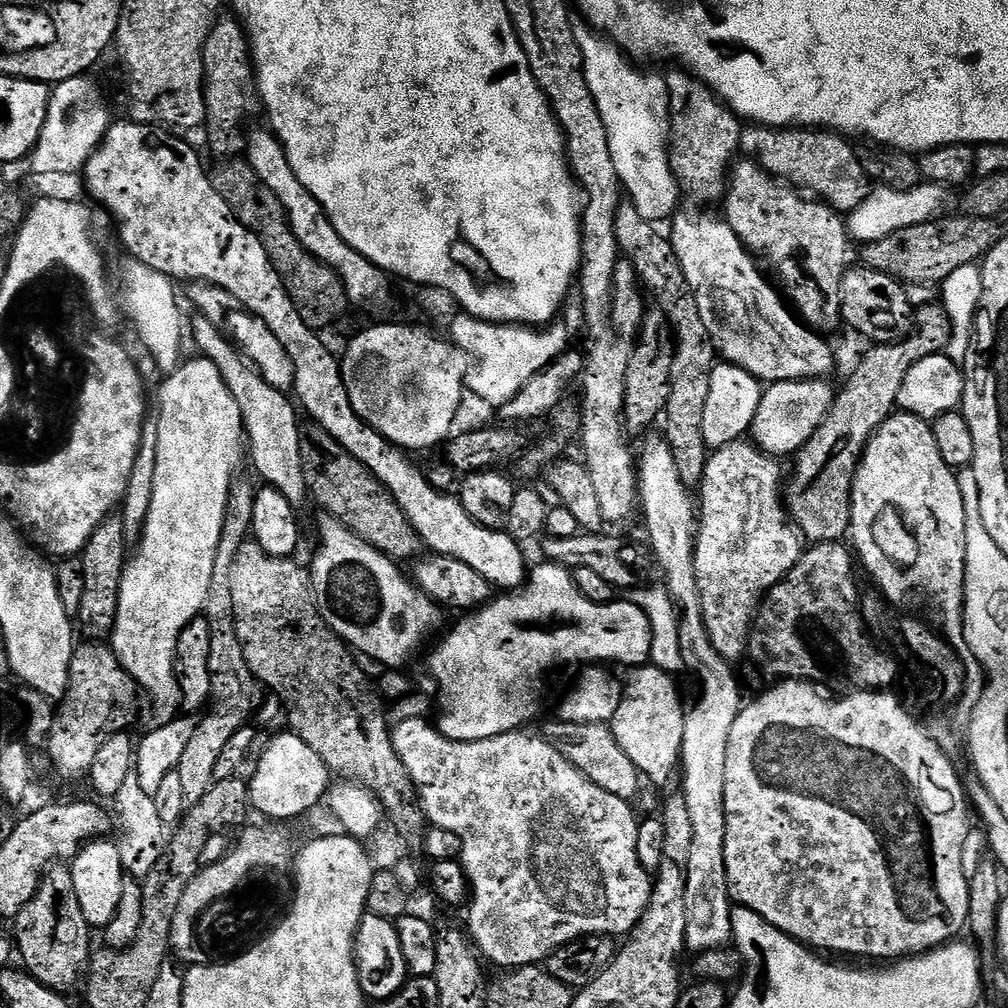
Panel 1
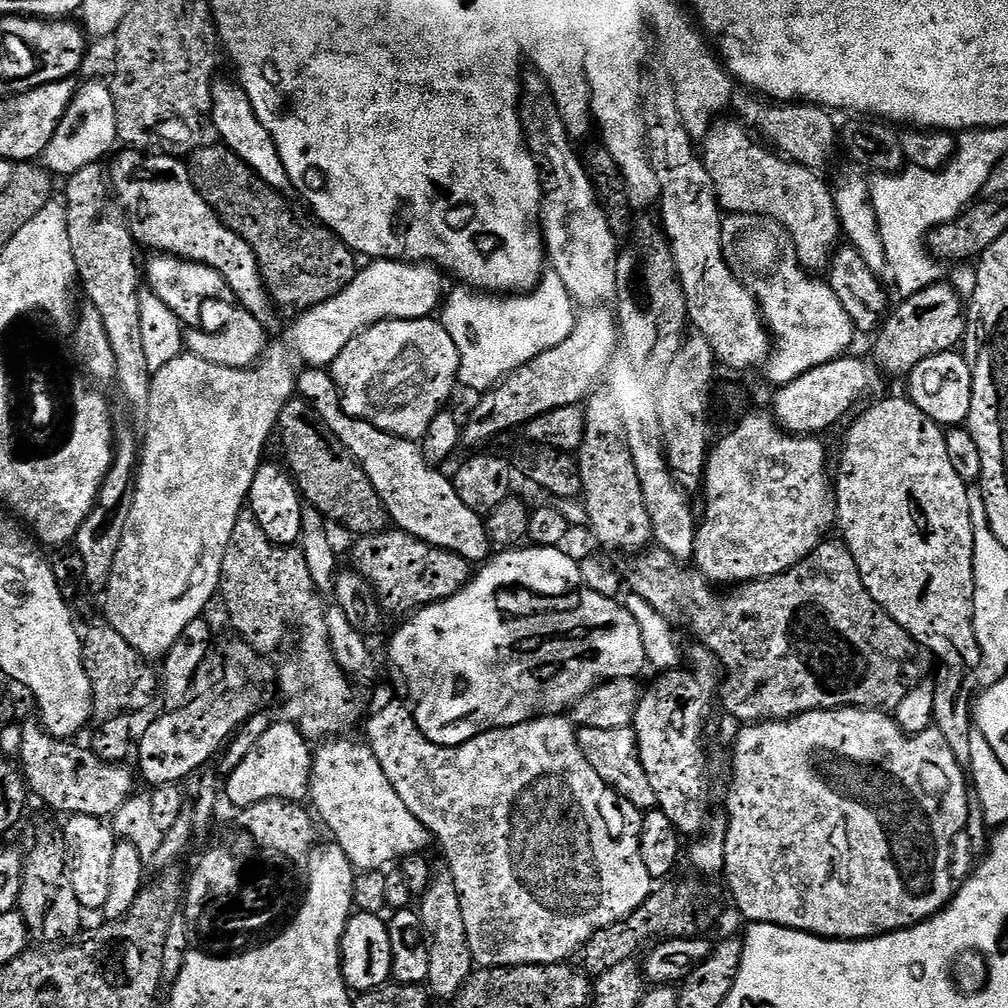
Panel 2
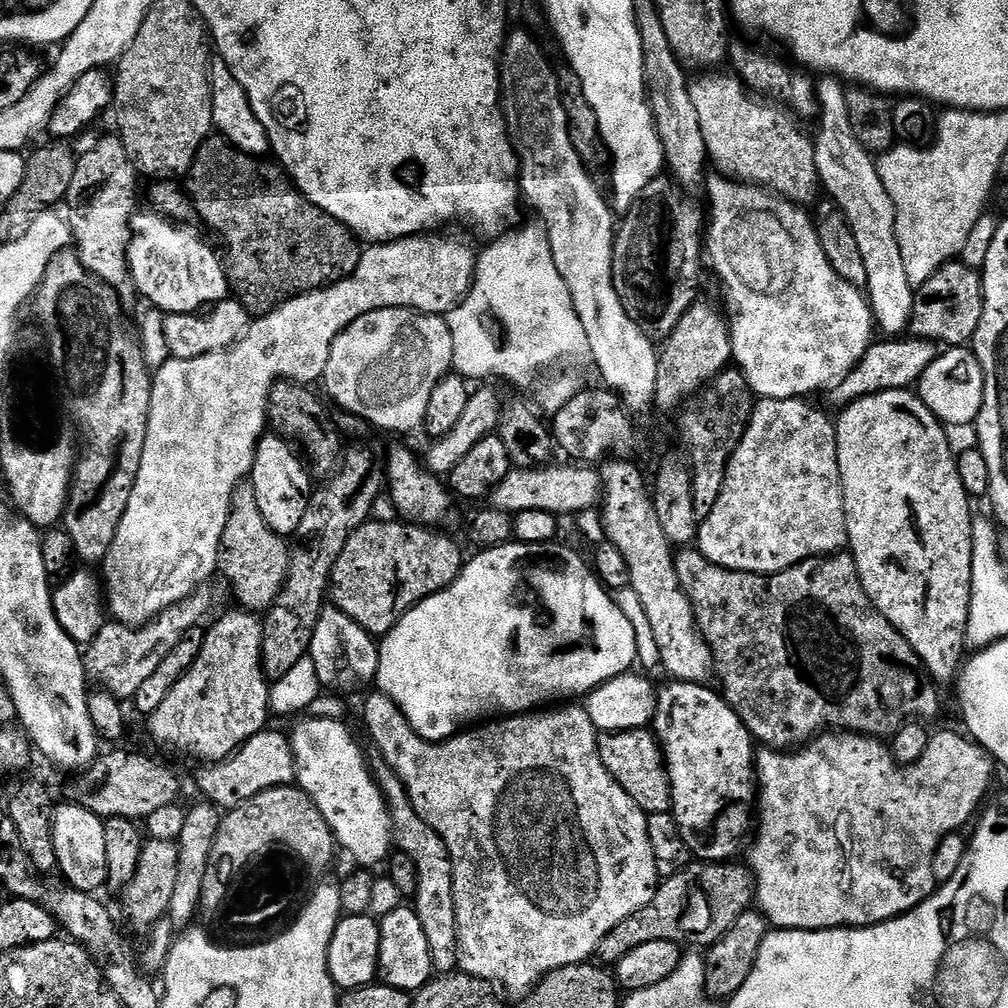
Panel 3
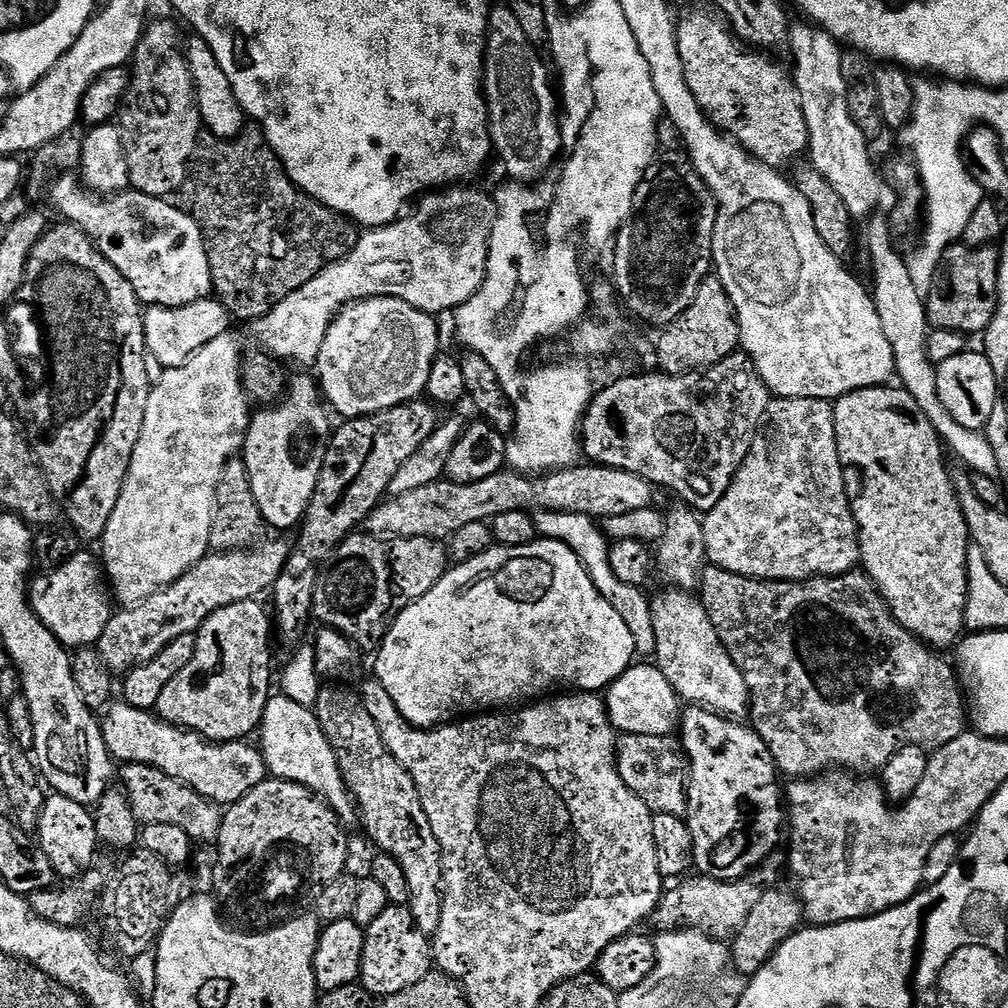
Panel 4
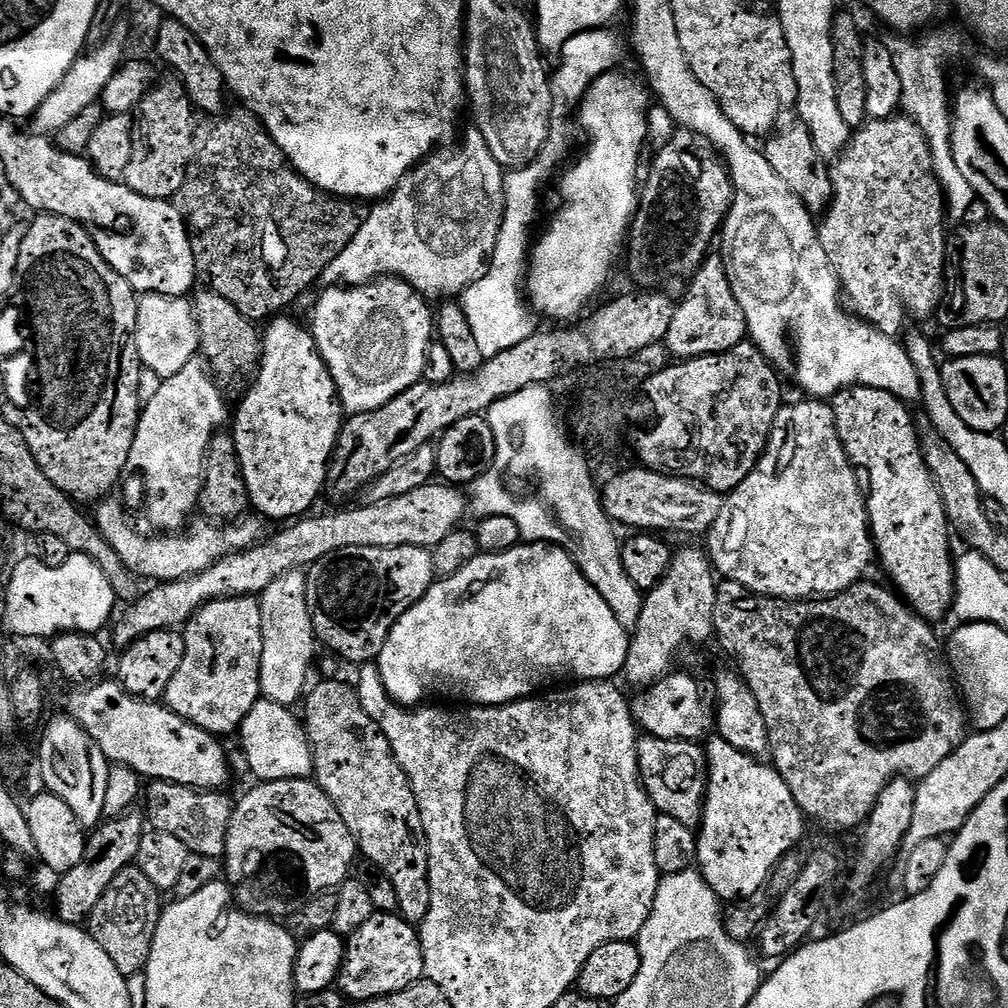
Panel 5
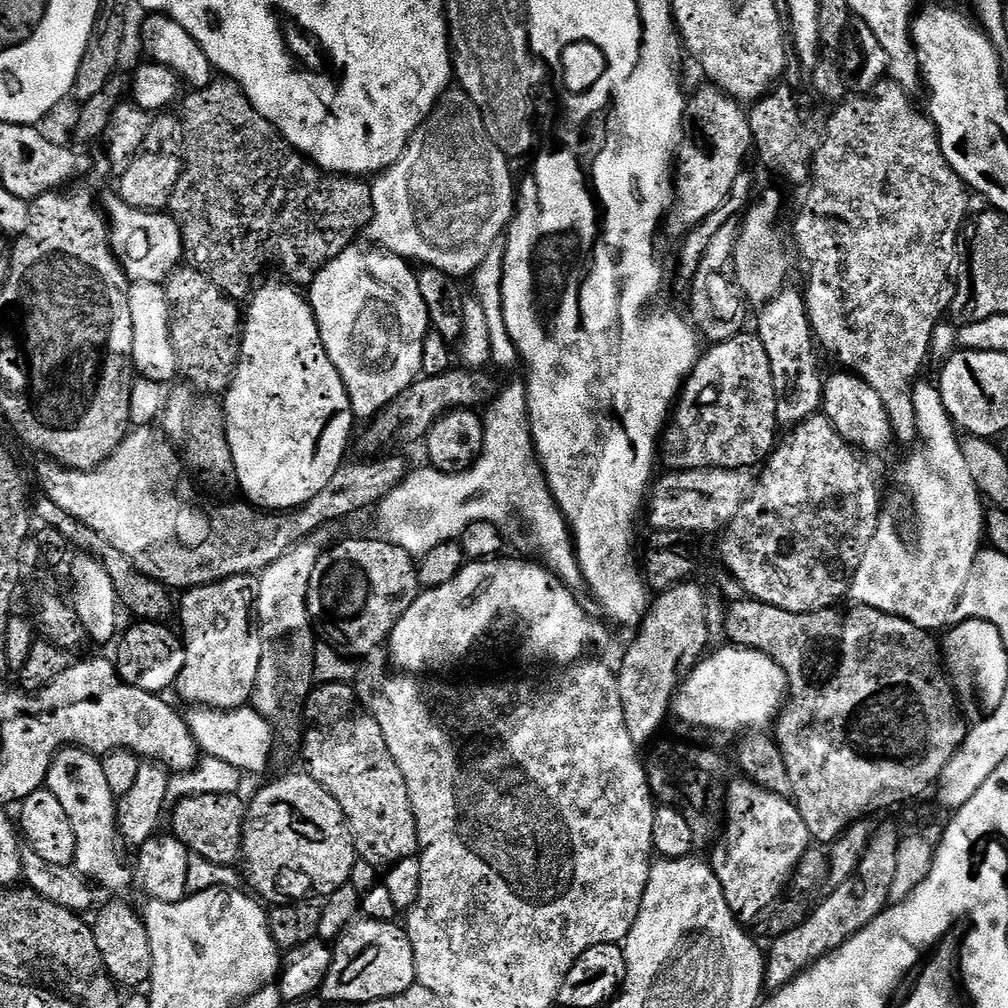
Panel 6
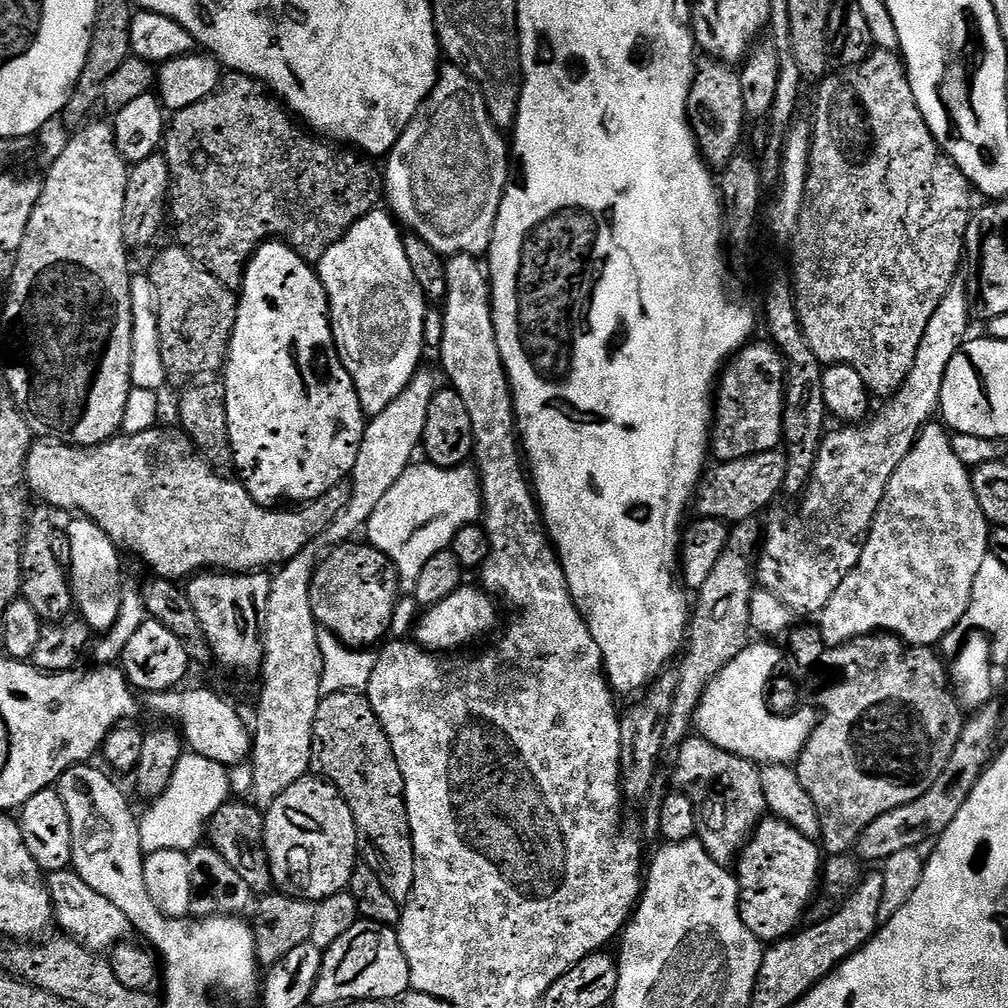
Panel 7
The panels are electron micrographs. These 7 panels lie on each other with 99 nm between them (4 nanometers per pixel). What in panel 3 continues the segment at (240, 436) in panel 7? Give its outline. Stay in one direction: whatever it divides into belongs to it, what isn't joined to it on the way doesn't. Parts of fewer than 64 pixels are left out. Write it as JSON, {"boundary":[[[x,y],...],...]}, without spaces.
{"boundary":[[[279,434],[261,436],[260,443],[256,446],[256,457],[250,473],[254,498],[258,498],[258,510],[262,510],[262,518],[266,518],[266,526],[270,526],[270,530],[285,538],[296,535],[302,517],[306,514],[308,498],[314,491],[313,477],[305,461],[297,453],[296,457],[291,447],[293,448],[293,445]]]}

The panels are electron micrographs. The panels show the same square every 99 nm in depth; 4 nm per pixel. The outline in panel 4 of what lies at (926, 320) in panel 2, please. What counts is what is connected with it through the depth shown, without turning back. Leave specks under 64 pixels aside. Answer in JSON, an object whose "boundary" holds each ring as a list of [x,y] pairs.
{"boundary":[[[964,243],[951,244],[939,261],[940,269],[937,270],[936,281],[932,284],[936,292],[927,293],[926,296],[928,322],[933,329],[942,331],[983,334],[987,332],[996,313],[1000,254],[995,247],[971,248]]]}

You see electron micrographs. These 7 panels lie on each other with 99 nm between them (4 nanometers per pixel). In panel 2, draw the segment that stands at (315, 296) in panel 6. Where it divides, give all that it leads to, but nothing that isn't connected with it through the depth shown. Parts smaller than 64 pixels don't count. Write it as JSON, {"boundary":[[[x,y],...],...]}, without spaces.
{"boundary":[[[439,319],[387,320],[378,322],[348,343],[346,350],[330,365],[334,382],[340,391],[340,401],[354,418],[362,418],[378,430],[392,436],[419,441],[430,429],[435,416],[445,411],[452,391],[458,388],[460,379],[460,354],[454,339],[446,332]]]}

